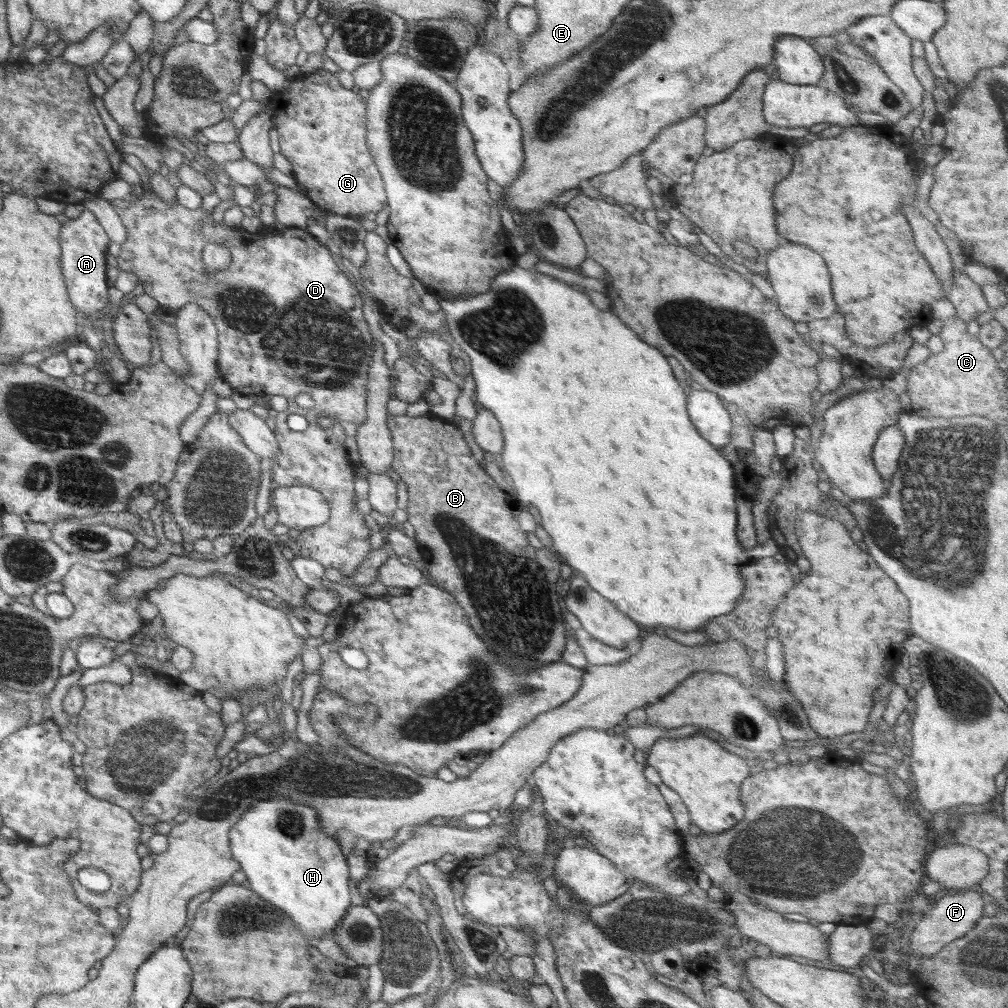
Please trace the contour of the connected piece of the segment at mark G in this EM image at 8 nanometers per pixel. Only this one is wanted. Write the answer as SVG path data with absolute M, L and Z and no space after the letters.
M320 68L307 74L306 78L290 81L285 91L274 93L269 104L274 127L279 134L280 154L290 161L292 176L302 188L302 195L329 214L346 217L362 217L369 212L378 213L386 206L384 183L366 144L367 102L364 97L352 90L346 90L336 74Z

